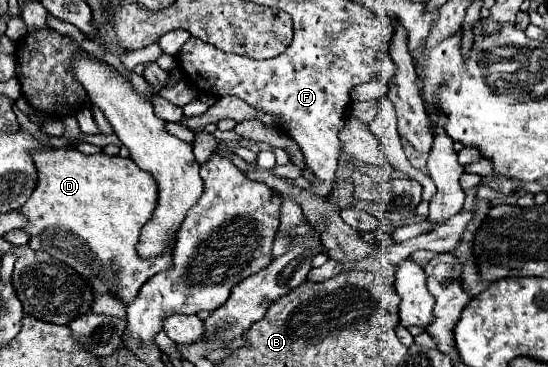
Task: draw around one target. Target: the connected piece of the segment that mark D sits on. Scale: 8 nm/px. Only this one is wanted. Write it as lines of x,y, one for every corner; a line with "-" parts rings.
75,147
35,149
31,151
31,159
37,167
37,187
21,207
21,213
27,217
23,231
29,235
33,249
43,249
51,257
71,265
91,285
95,295
113,293
125,303
131,303
137,297
139,287
155,273
171,267
171,251
155,259
141,259
137,255
135,247
139,231
149,221
151,211
157,205
157,183
131,159
123,159
119,155
109,157
105,153
83,155

